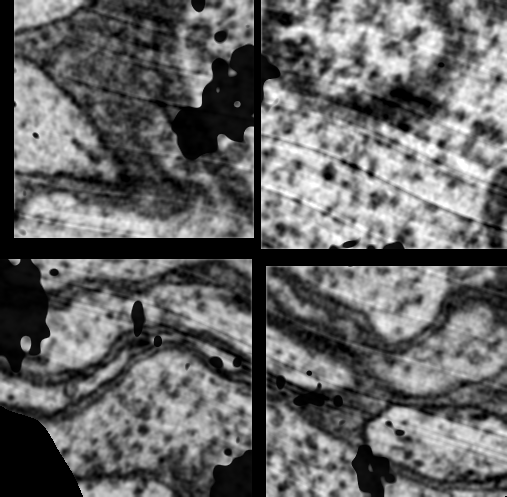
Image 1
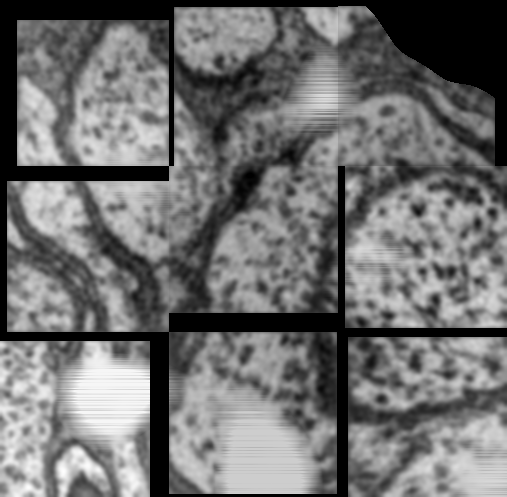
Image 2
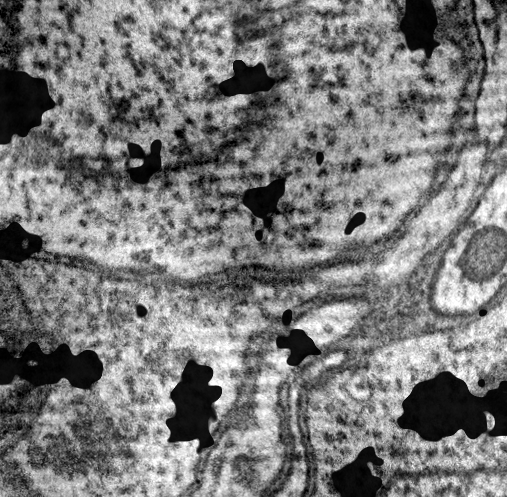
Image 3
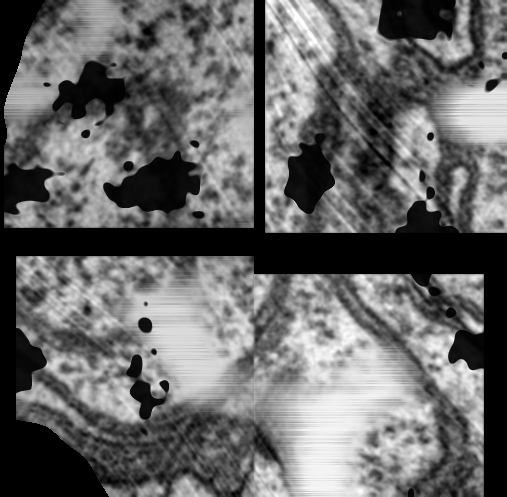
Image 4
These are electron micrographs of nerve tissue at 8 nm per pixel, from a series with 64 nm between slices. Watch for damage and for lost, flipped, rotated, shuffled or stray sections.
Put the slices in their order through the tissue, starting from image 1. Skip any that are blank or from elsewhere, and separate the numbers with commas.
1, 4, 2, 3

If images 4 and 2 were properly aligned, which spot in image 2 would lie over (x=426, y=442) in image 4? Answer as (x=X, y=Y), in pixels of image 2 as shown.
(x=93, y=123)

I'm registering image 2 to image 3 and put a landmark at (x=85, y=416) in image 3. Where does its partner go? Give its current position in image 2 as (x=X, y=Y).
(x=155, y=99)

